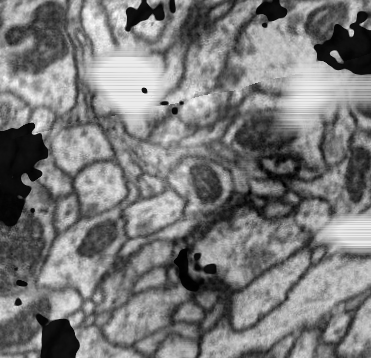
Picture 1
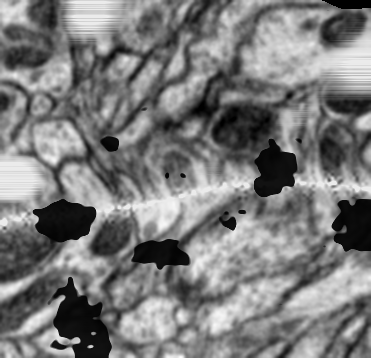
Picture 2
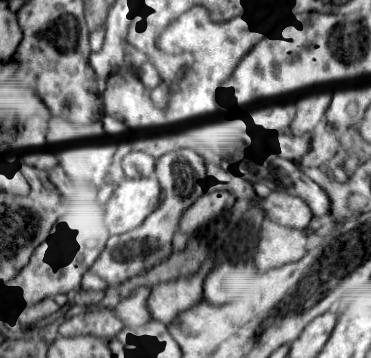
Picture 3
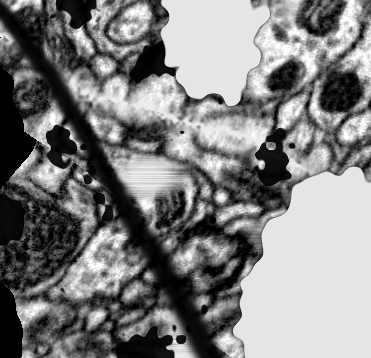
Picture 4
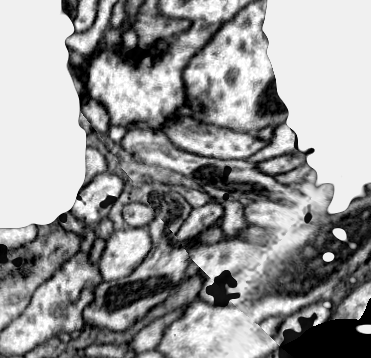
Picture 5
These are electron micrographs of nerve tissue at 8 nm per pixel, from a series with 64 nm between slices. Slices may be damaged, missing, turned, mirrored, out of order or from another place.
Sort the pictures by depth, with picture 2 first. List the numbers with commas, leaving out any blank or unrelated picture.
2, 1, 4, 3, 5

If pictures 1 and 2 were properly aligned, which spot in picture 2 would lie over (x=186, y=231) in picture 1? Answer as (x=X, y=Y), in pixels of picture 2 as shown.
(x=183, y=236)

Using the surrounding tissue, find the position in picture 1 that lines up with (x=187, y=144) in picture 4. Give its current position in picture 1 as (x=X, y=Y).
(x=210, y=146)

